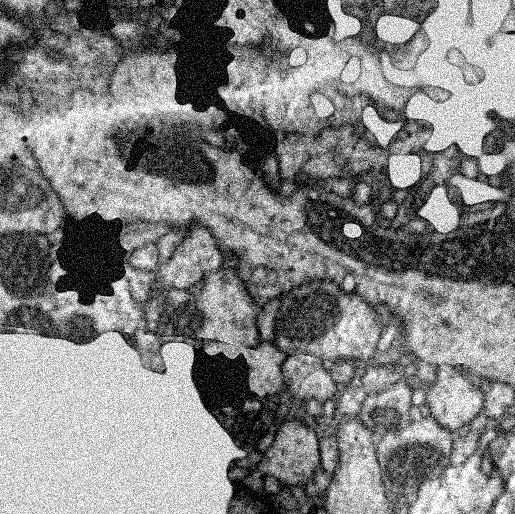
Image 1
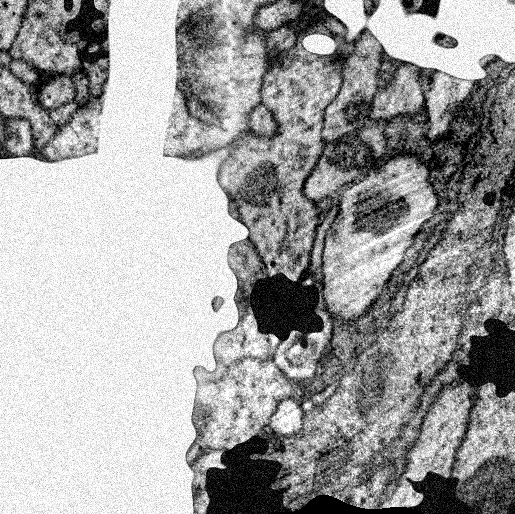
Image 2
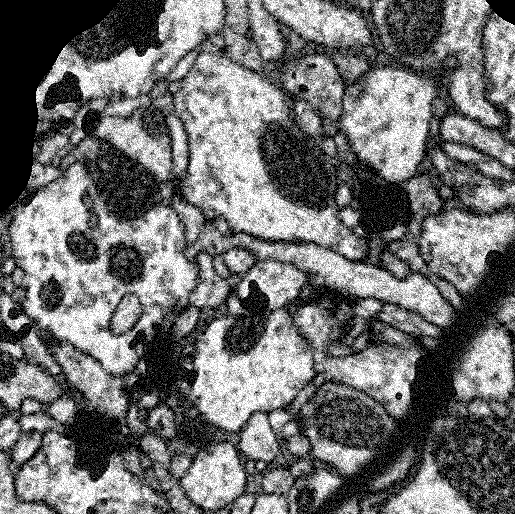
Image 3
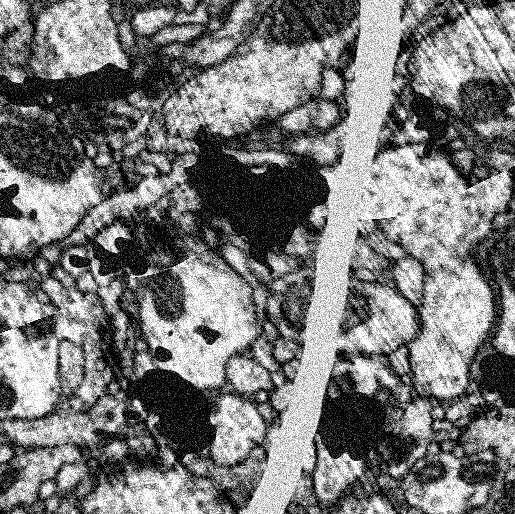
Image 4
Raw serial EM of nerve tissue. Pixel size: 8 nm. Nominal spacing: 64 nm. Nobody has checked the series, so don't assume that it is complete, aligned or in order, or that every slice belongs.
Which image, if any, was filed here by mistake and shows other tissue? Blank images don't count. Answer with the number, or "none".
2

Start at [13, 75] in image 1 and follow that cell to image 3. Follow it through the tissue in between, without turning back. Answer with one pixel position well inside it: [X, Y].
[315, 80]

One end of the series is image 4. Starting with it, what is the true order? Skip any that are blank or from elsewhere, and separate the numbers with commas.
4, 3, 1

